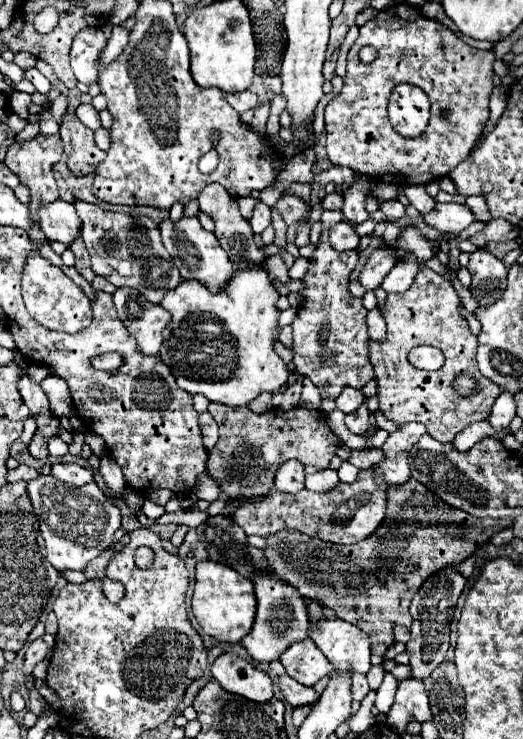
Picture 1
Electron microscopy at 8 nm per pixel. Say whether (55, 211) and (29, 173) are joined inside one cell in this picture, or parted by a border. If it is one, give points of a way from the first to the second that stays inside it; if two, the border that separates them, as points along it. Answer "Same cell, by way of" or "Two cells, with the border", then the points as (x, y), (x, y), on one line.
Two cells, with the border (48, 242), (46, 235), (42, 232), (42, 229), (39, 227), (37, 209), (41, 208), (44, 204), (57, 200), (59, 197)

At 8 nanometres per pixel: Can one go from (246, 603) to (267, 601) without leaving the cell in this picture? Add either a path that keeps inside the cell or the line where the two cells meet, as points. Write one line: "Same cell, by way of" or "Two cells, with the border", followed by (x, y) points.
Two cells, with the border (240, 643), (242, 638), (252, 629), (256, 615), (257, 600), (251, 578)

